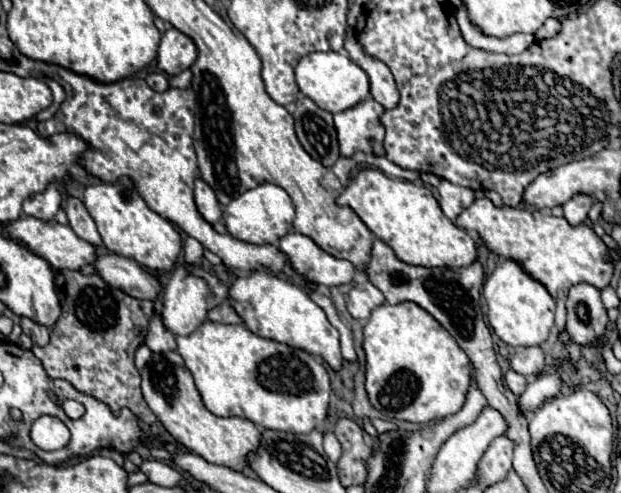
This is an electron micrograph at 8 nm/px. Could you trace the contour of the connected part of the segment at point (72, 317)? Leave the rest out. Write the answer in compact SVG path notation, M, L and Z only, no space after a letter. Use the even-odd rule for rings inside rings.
M53 270L61 316L51 330L47 346L33 344L31 352L43 362L51 378L63 378L77 390L99 398L109 408L129 408L141 422L153 424L157 418L147 408L141 394L141 376L133 364L139 344L143 344L153 316L151 300L137 300L119 288L111 288L97 274L83 276L71 270Z

